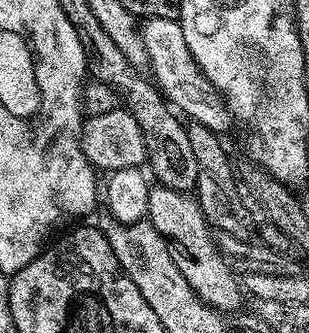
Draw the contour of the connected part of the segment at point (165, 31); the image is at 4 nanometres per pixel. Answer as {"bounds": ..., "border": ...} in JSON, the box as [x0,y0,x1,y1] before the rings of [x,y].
{"bounds":[142,19,234,136],"border":[[[150,19],[143,24],[142,30],[148,67],[153,75],[151,78],[165,100],[181,116],[189,115],[187,118],[191,122],[206,125],[206,129],[210,129],[215,135],[227,136],[227,131],[231,129],[232,123],[234,124],[232,110],[220,90],[202,73],[198,61],[194,61],[179,22],[176,19]]]}

